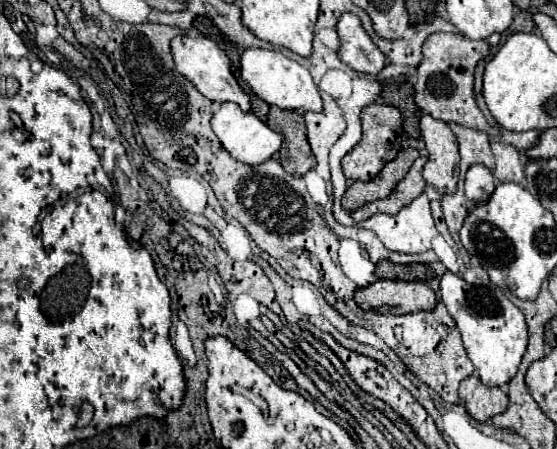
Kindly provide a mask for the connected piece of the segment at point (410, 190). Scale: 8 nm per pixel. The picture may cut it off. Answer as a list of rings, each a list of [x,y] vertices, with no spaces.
[[[420,155],[412,167],[408,169],[408,173],[404,175],[404,179],[396,185],[396,189],[386,197],[386,199],[378,199],[372,203],[366,203],[364,207],[352,211],[352,219],[354,221],[364,221],[376,213],[388,213],[394,215],[396,211],[400,211],[400,207],[404,207],[404,203],[410,203],[412,199],[416,199],[416,195],[420,195],[424,191],[426,181],[422,179],[422,167],[426,163],[426,155]]]

